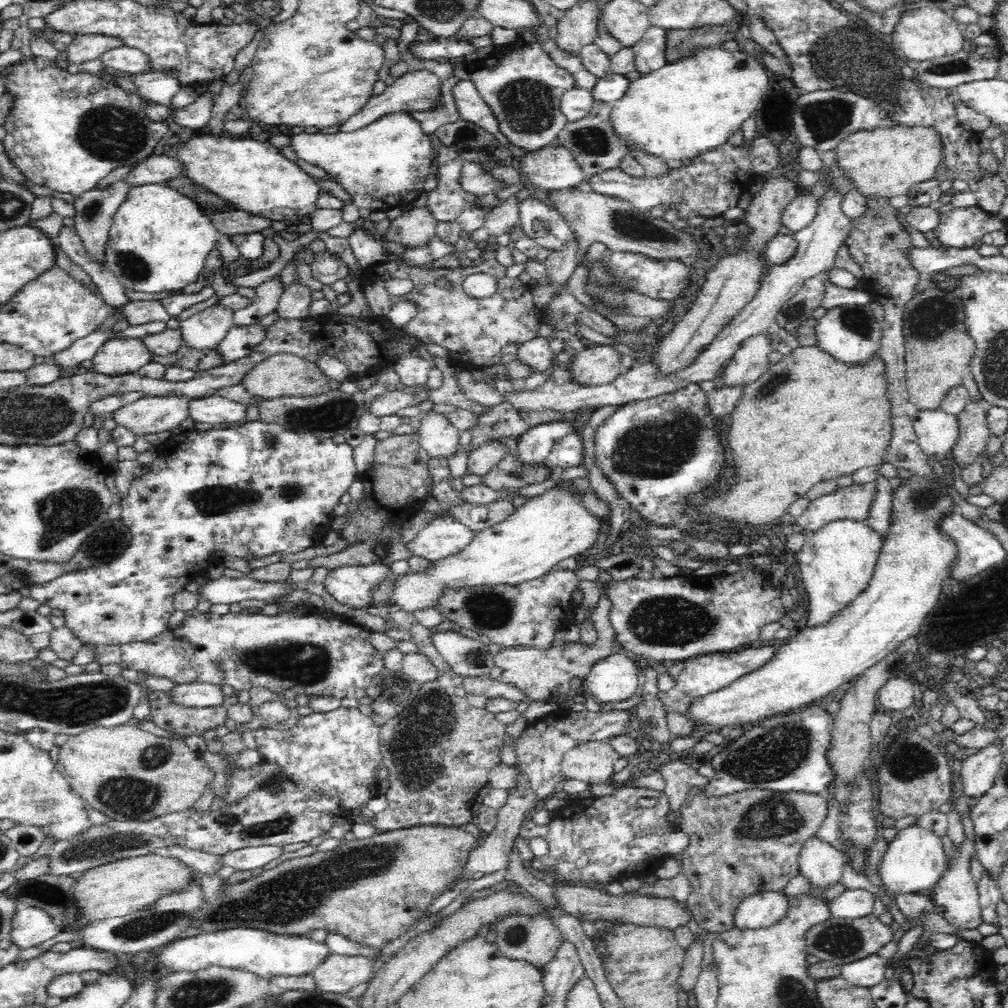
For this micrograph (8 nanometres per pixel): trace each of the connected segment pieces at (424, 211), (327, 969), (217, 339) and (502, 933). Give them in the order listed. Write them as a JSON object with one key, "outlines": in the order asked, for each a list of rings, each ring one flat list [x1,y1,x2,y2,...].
{"outlines":[[[414,206,391,221,386,239,408,248,421,247,436,235,436,226,437,221,427,207]],[[334,953,311,972,316,989,345,995,359,984,370,981,374,974,372,958]],[[217,303,181,320,184,343,195,348,214,348,226,338,234,324,234,307]],[[506,916,492,923,490,929,496,934,495,947,506,958,523,960,538,968,552,960,559,943,560,929,556,929,545,916]]]}

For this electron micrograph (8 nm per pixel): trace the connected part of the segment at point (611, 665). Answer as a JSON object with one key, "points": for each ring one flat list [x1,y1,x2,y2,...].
{"points":[[617,648,592,665,583,687,599,704,622,702,637,695,641,671,632,657]]}

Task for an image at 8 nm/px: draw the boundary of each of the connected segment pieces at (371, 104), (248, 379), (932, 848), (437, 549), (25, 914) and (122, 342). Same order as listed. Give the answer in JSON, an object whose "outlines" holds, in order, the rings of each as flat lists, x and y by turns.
{"outlines":[[[416,70,404,74,395,79,394,83,386,88,380,96,372,96,354,116,350,116,346,122,340,125,339,129,342,132,358,130,385,112,398,112,398,110,431,112,441,104,441,87,442,78,434,70]],[[290,352,274,354,264,358,256,366,253,366,244,376,241,382,253,397,274,398,282,395,292,396,320,396,332,390,340,390,344,381,330,378,316,361,309,360,304,356,297,356]],[[918,822,912,823,907,828,898,830,898,834,888,845,880,866,883,888,893,894,927,892,936,884,945,864,946,848,939,832,932,827,918,825]],[[438,515,427,520,426,526,407,544,412,556,432,563,447,560,461,554,476,538,477,531,456,516]],[[22,906,14,919,14,930,10,936,20,947,32,948,45,940,56,938,63,930,54,922,46,910,39,906]],[[118,337,100,348,92,361,98,372,130,374,152,362,154,356,141,338]]]}

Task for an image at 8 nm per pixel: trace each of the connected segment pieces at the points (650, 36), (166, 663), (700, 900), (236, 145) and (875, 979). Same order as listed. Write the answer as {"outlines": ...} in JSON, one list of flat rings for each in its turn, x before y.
{"outlines":[[[650,26,646,29,644,38,636,46,632,46,637,70,642,75,659,70,669,63,666,58,667,40,668,29]],[[295,606,289,609,285,609,278,614,240,614,229,613,224,616,217,616,216,614,210,614,208,616,195,615,193,618,186,618,182,626,168,630,160,637,148,640,148,642,134,642,122,646,94,646,95,659,102,664,119,664,121,668,131,668,136,671,142,671,153,676,164,676,170,678,177,684,185,683,208,683,221,686,227,690,235,689,240,692,242,690,250,691,253,688,264,688,264,691,268,692,272,697,280,698,286,690,292,690,297,694,303,694,309,698,334,698,338,701,344,700,344,698,362,699,365,697,365,689,368,688,370,682,378,674,382,674,386,668,386,652,378,650,374,643,375,634,370,630,364,630,362,626,350,622,350,618,346,616,340,616,340,614,334,614,334,612,328,612,325,606,316,608,314,606]],[[688,785,679,812,679,830,688,836,688,846,681,854,682,870,690,880,691,892,686,907,700,927,710,932,734,928,733,914,738,903,749,894,762,891,783,892,799,871,804,842,816,834,828,816,825,795,812,791,774,791,768,787,741,790,734,794,712,795,700,785]],[[197,132,189,142,181,144,178,156,188,165,188,177,198,184,206,186,212,192,232,202,240,211,246,211,252,215,272,218,284,223,295,223,304,216,308,216,318,207,318,198,324,192,320,186,320,178,298,166,294,160,290,160,278,146,270,142,258,142,249,136,246,139,234,139,231,137,208,137]],[[874,954,864,960,843,964,841,977,852,986,869,989,884,978,886,964,886,960,878,954]]]}

